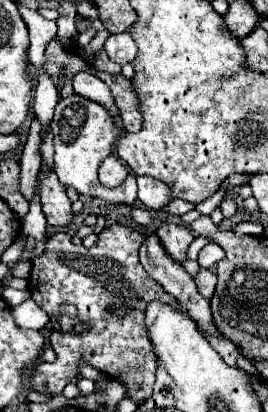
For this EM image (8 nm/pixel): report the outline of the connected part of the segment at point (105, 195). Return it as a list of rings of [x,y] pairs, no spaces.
[[[80,94],[66,96],[58,102],[54,110],[54,120],[52,120],[52,132],[54,132],[54,172],[58,174],[60,182],[64,186],[72,186],[78,190],[78,194],[84,196],[94,196],[102,198],[112,204],[134,204],[137,203],[136,176],[128,175],[120,186],[110,189],[104,188],[98,180],[98,166],[100,160],[112,154],[122,130],[110,116],[110,112],[94,102],[88,100]]]

